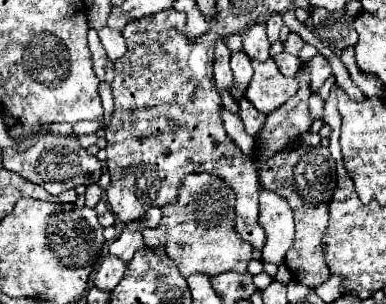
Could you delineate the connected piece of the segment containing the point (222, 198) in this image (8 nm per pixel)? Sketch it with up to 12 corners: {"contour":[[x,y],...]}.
{"contour":[[189,174],[143,230],[185,278],[245,274],[253,248],[217,176]]}

